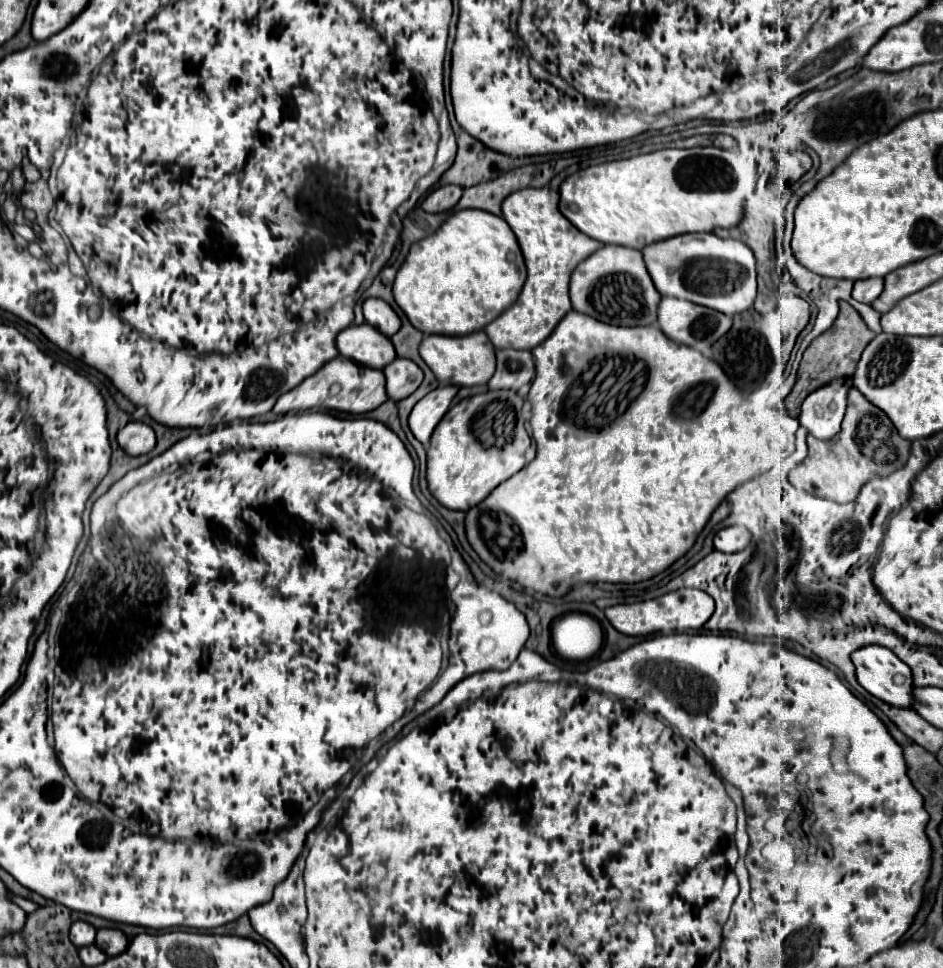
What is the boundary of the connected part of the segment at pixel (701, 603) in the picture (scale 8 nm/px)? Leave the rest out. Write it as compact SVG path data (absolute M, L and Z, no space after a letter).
M680 588L676 592L668 592L660 598L646 600L646 602L636 602L636 604L618 604L612 608L606 608L606 618L610 624L628 636L648 636L656 632L684 632L684 630L698 630L702 628L708 618L714 614L714 600L694 588Z

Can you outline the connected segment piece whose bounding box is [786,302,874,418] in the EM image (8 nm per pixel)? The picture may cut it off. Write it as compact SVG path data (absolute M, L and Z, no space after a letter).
M840 302L838 322L834 322L832 328L828 328L828 332L824 332L816 340L812 340L812 344L804 352L804 358L802 358L800 368L798 368L798 380L786 398L788 414L792 418L798 418L800 416L800 404L804 402L804 398L810 392L828 384L836 376L852 376L864 348L868 346L868 342L872 338L874 338L874 332L864 324L864 320L860 320L860 314L848 302Z

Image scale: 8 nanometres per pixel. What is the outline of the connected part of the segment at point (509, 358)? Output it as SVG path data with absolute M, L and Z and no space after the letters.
M498 350L496 352L496 372L492 380L488 382L490 390L518 390L526 382L532 382L534 378L534 360L530 352L520 352L520 350Z

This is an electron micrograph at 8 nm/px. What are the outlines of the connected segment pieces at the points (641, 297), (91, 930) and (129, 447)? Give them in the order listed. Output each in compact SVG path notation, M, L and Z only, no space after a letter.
M604 246L576 266L570 280L570 300L576 312L588 314L614 326L650 326L656 324L660 292L648 276L642 252L626 246Z
M82 920L72 924L70 940L72 940L74 946L78 946L78 948L80 946L90 946L90 944L94 944L94 938L96 938L96 928L92 924L82 922Z
M128 422L124 428L120 428L118 432L118 444L124 452L128 452L130 456L140 456L140 454L148 454L154 444L156 444L156 434L154 430L144 424L144 422Z

